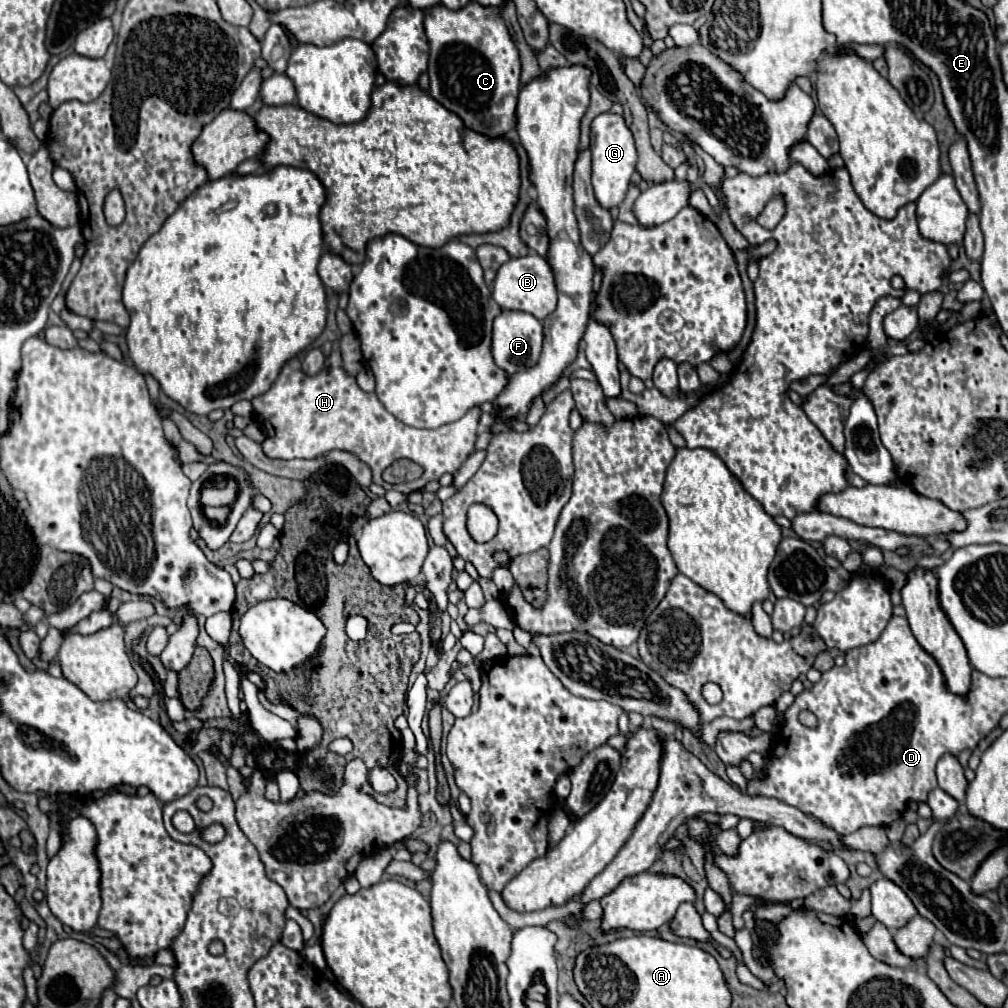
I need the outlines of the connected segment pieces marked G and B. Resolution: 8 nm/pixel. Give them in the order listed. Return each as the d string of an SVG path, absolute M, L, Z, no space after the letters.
M601 113L591 121L591 157L593 157L591 179L595 187L595 197L605 209L611 209L625 199L631 175L635 173L635 163L637 163L633 133L625 125L623 115Z
M527 255L519 259L509 259L503 263L493 281L493 299L505 311L525 311L543 321L557 307L557 291L553 281L553 271L541 255Z

